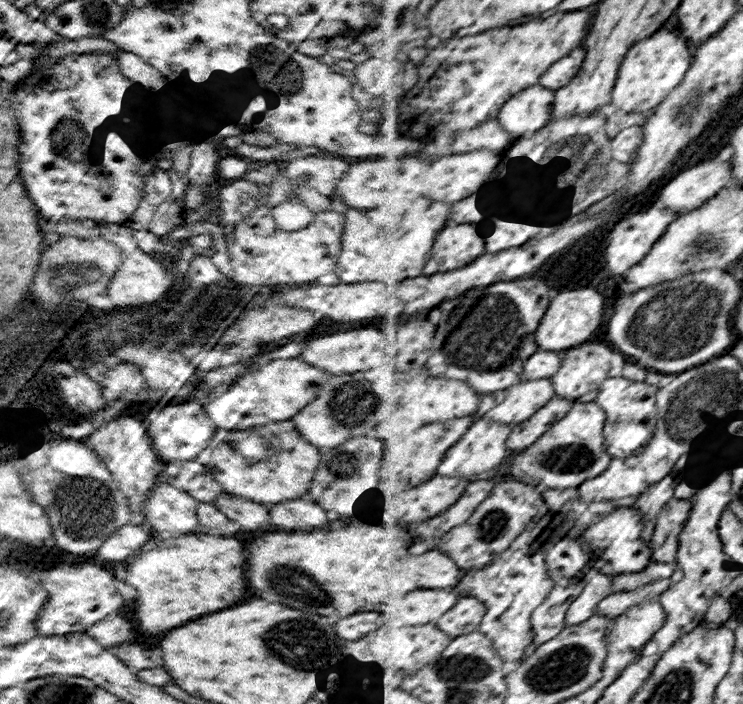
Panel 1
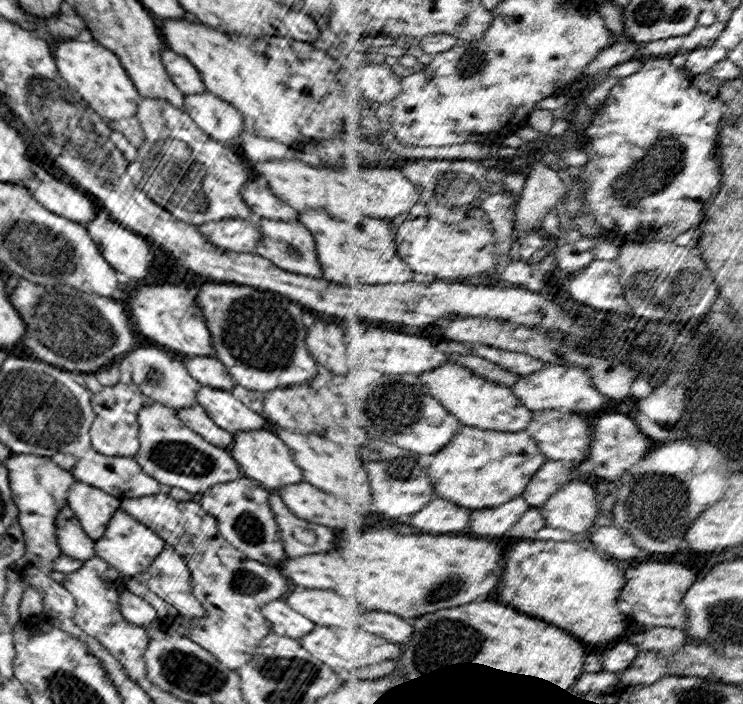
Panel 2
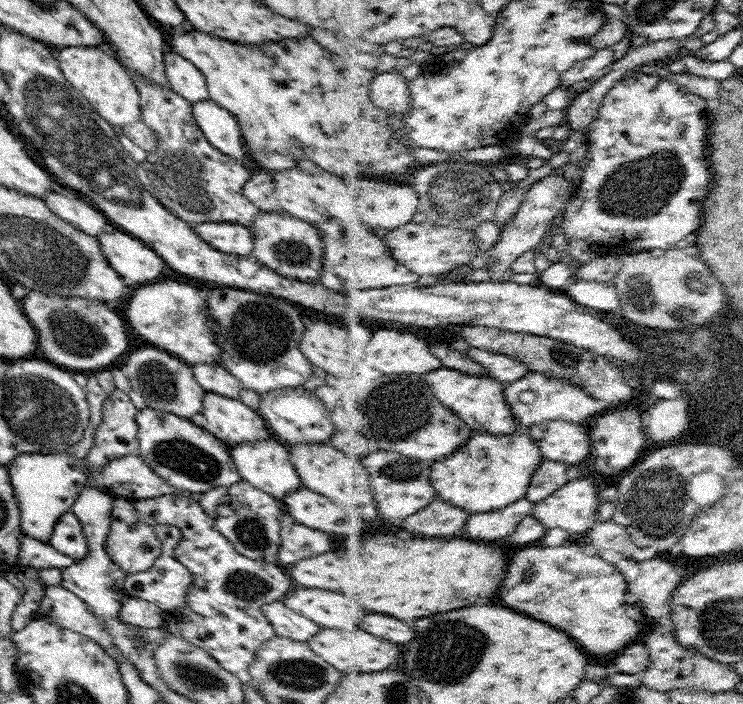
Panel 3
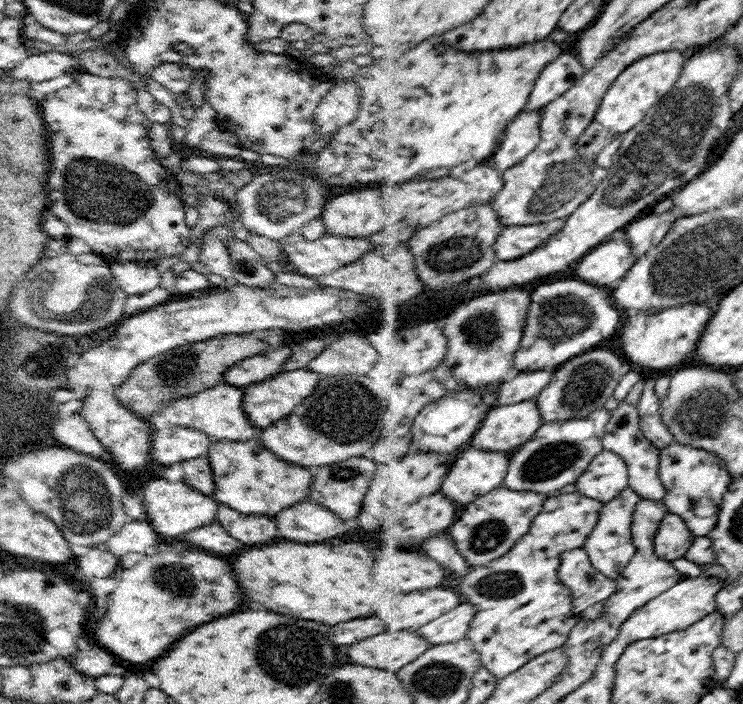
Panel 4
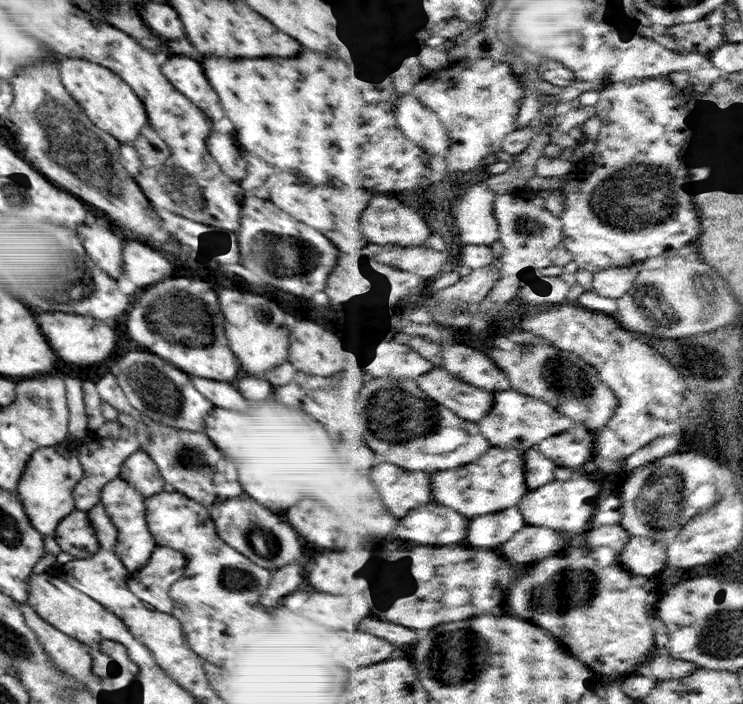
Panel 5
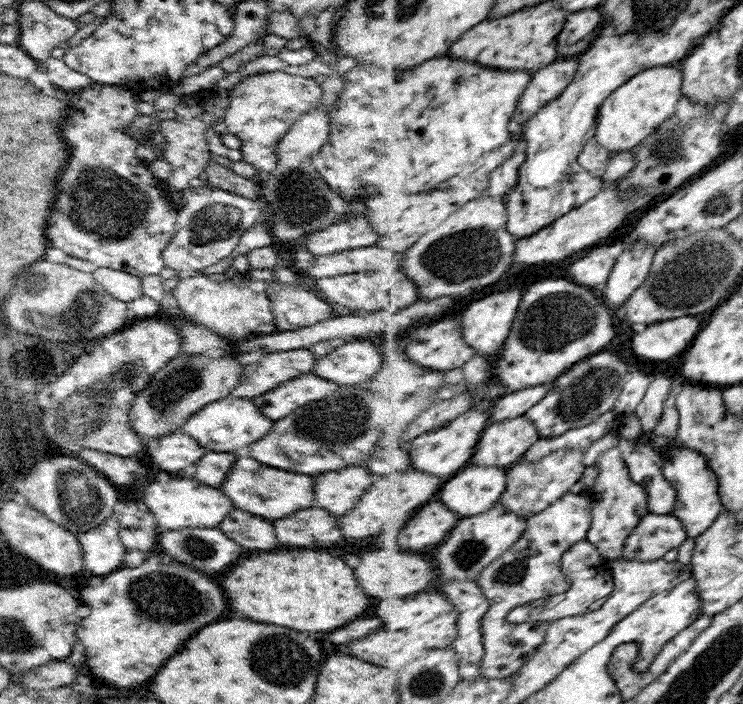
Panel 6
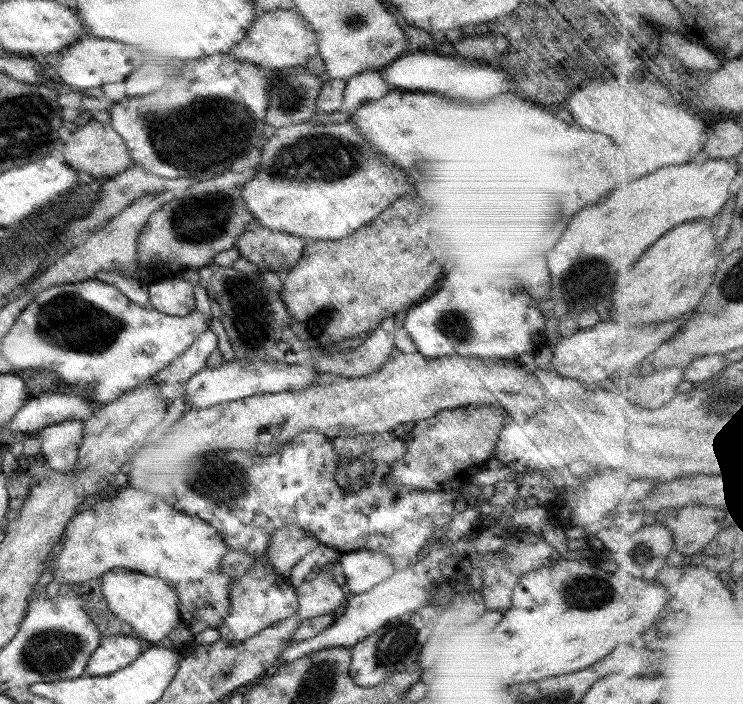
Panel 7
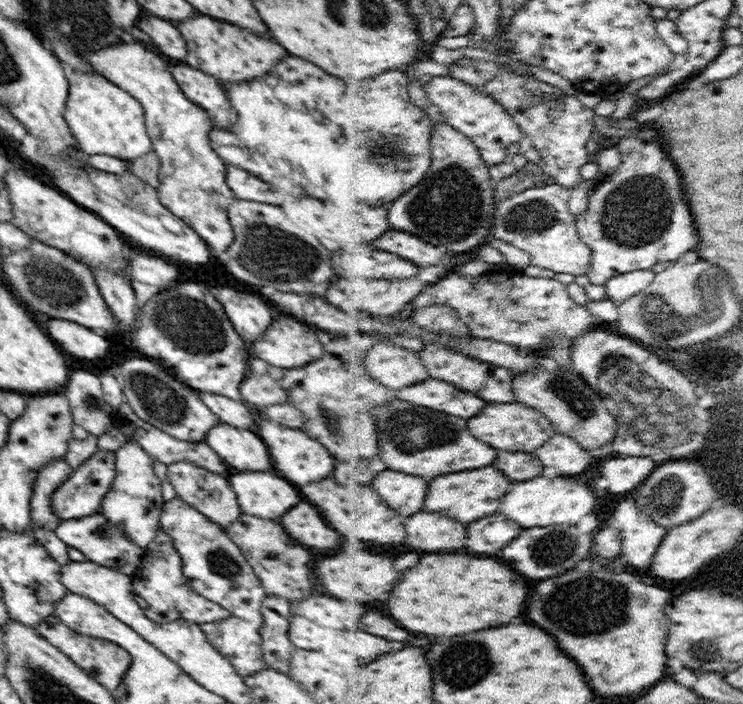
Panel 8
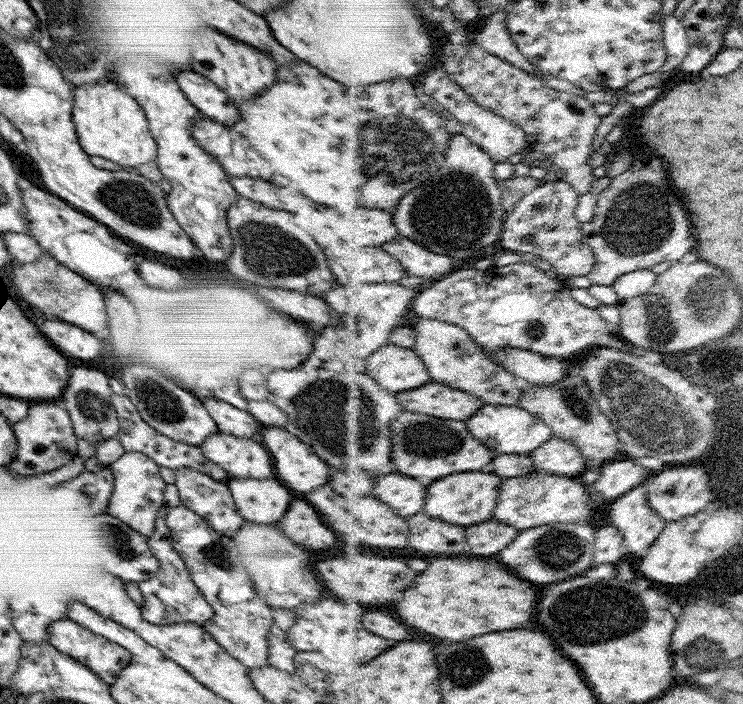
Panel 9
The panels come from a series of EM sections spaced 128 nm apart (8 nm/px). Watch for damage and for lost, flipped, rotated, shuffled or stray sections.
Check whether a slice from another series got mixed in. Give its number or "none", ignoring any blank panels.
7

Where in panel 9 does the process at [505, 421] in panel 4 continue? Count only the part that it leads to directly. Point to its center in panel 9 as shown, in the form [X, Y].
[241, 457]

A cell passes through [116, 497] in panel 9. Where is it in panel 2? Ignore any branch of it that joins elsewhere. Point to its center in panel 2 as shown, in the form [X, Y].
[129, 546]

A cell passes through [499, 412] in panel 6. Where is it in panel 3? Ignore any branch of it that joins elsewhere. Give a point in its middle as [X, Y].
[214, 378]

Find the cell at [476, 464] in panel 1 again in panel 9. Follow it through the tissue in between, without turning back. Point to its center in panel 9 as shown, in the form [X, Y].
[260, 501]

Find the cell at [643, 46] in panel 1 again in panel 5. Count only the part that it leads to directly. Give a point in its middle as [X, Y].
[112, 105]

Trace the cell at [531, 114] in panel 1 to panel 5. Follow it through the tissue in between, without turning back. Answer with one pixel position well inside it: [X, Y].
[222, 146]

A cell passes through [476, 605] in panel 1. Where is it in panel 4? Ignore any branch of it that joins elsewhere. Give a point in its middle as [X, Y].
[454, 626]

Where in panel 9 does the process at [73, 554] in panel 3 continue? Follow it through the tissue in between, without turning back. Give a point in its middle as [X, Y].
[116, 547]

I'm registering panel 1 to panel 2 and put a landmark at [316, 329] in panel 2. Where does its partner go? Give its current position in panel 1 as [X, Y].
[426, 329]

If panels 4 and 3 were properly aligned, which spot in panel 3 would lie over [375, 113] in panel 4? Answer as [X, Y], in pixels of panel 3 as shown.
[367, 113]

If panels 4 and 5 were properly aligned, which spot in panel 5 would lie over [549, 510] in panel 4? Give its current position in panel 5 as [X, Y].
[193, 510]

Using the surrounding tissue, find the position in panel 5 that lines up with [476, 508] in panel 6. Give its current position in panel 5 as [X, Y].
[266, 508]

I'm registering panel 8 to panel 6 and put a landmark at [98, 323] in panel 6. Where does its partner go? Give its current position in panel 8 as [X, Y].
[644, 323]

